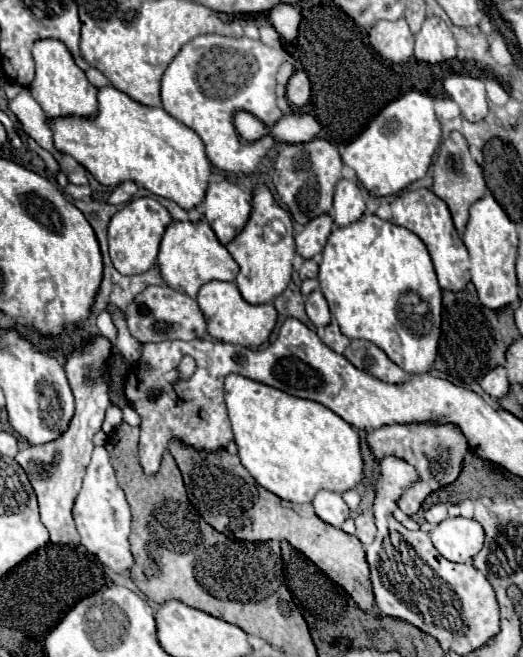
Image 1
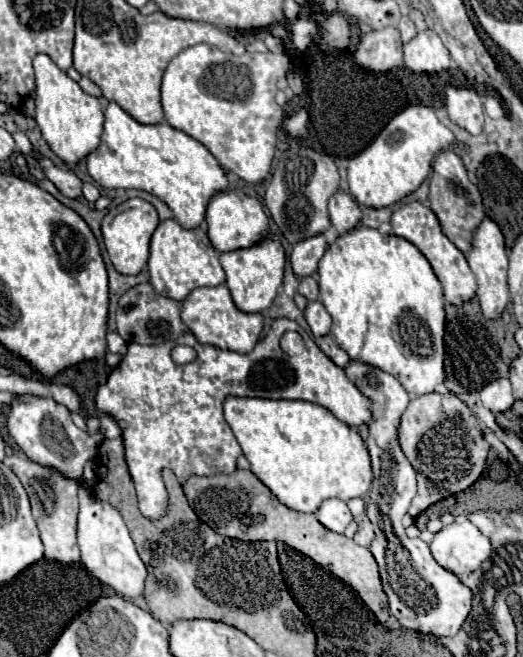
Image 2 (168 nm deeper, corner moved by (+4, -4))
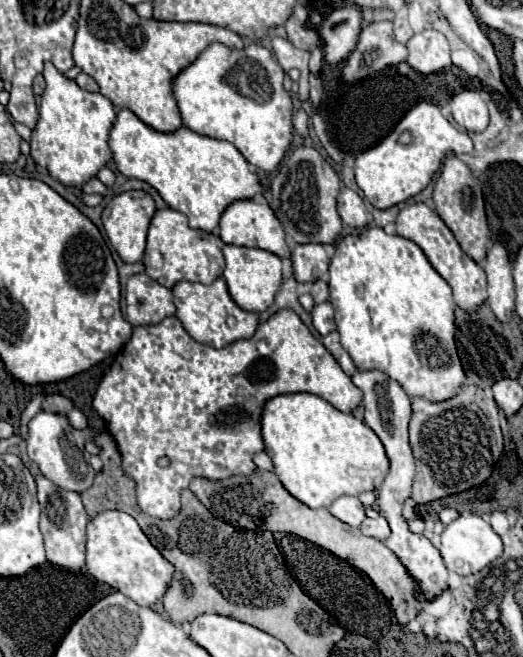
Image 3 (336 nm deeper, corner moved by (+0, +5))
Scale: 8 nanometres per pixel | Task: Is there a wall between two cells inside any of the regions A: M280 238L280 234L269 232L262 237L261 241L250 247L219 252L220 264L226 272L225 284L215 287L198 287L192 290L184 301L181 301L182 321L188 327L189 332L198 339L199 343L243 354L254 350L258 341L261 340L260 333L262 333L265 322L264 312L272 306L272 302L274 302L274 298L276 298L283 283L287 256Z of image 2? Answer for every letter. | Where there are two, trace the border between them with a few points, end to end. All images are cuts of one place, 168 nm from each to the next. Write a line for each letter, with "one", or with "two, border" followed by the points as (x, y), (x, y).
A: two, border (225, 284), (231, 299), (241, 310), (263, 313)

